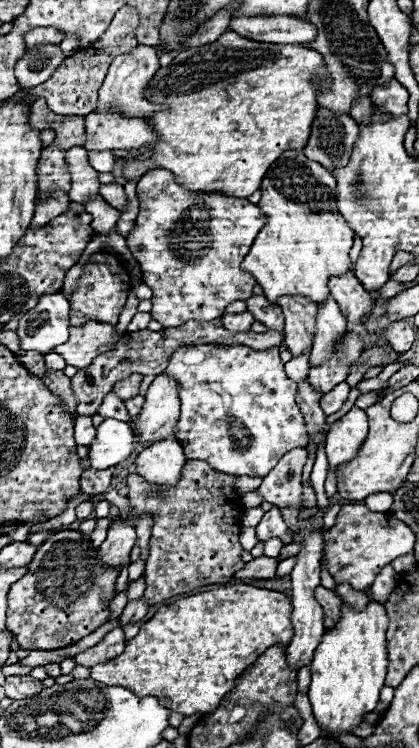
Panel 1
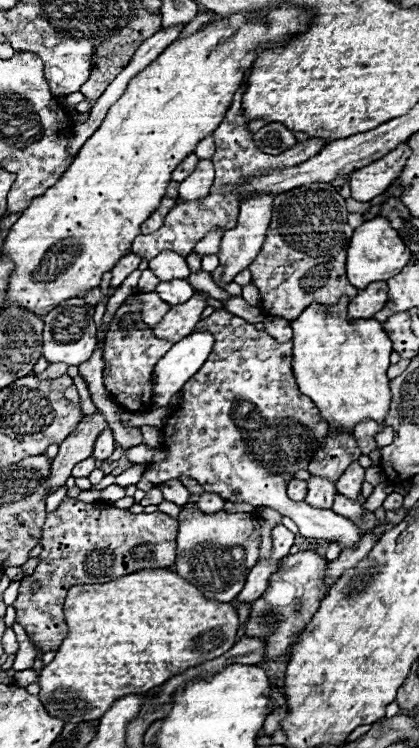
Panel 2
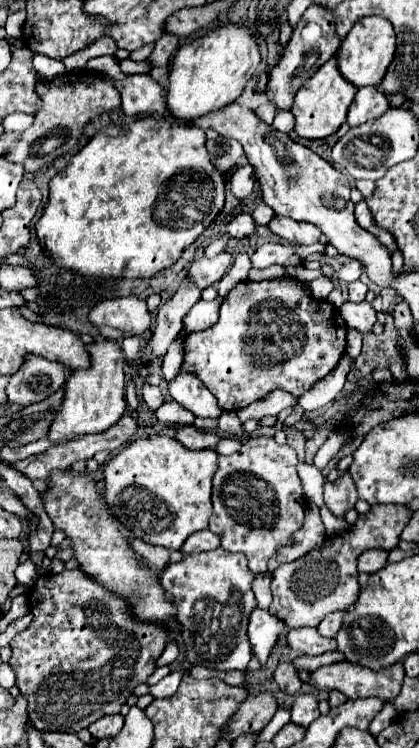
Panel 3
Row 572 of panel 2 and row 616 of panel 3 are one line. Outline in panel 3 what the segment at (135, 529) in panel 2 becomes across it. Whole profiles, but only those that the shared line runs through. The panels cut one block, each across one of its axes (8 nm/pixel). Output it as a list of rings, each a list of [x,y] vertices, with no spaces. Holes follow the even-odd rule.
[[[78,568],[40,576],[28,592],[28,606],[32,624],[10,642],[12,658],[8,664],[16,672],[20,694],[28,700],[28,724],[40,732],[78,732],[102,716],[120,712],[132,690],[156,670],[156,660],[168,640],[164,626],[134,620],[120,596],[110,594]]]

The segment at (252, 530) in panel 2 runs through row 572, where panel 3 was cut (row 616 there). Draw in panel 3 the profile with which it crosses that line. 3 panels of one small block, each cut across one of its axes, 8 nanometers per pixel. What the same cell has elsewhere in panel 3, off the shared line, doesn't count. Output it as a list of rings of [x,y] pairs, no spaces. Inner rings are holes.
[[[216,548],[210,552],[184,556],[182,562],[168,564],[162,574],[164,574],[162,584],[174,596],[174,602],[178,608],[178,620],[182,624],[180,640],[186,648],[186,658],[194,666],[198,664],[198,666],[206,666],[210,670],[224,670],[224,672],[226,670],[246,670],[246,666],[252,658],[246,628],[248,628],[248,616],[256,608],[256,598],[252,592],[254,574],[248,570],[246,556]]]

